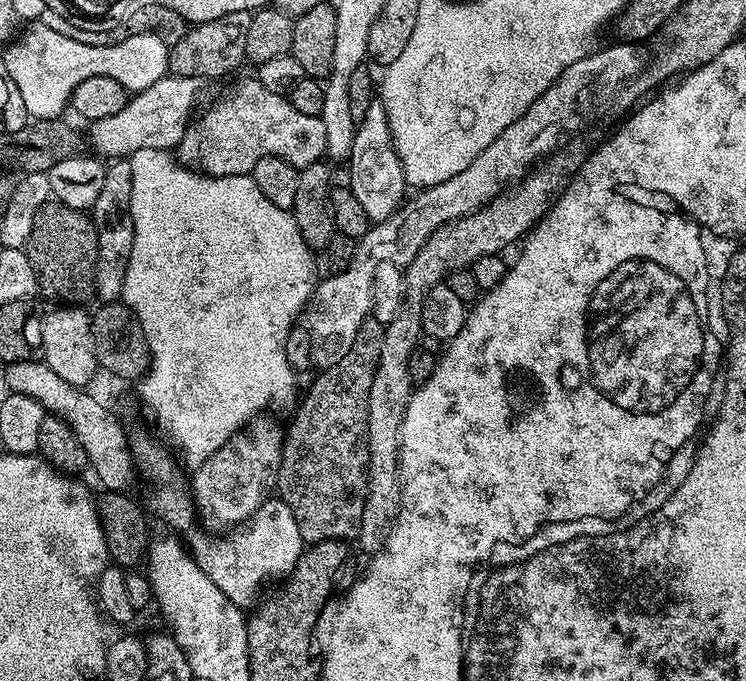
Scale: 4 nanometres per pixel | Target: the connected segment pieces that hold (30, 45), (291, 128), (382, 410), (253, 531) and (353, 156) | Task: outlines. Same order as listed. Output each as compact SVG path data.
M39 22L25 28L28 29L3 49L2 59L33 121L61 119L64 108L66 112L69 107L72 91L78 82L86 82L86 78L114 78L128 93L135 94L145 92L154 82L169 75L169 45L156 32L139 30L117 44L87 44L74 42L74 38L66 38L66 34L58 34L58 30L50 30L50 26Z
M255 78L242 81L229 96L222 97L217 104L210 105L202 112L189 123L174 152L184 167L202 172L206 176L247 176L254 165L267 156L277 156L290 162L295 168L302 169L317 163L326 153L326 126L319 116L301 114L294 110L287 96L279 96L274 94L274 90L266 90L266 86L262 86L262 82Z
M564 148L553 151L551 155L540 161L518 186L505 191L503 196L495 196L492 201L484 205L477 212L468 216L462 216L459 220L442 225L436 233L414 254L414 262L410 262L403 269L404 274L404 305L402 310L394 318L394 322L384 325L384 337L382 338L382 354L378 358L378 366L374 370L374 382L370 382L370 398L368 399L368 498L364 502L364 515L370 521L380 520L384 529L361 527L358 544L375 554L383 549L386 543L385 530L391 529L400 514L402 503L402 489L400 487L400 427L406 414L406 406L410 402L414 391L414 385L410 378L410 354L420 346L420 337L424 335L422 330L422 302L426 294L435 284L447 281L448 275L459 268L471 268L478 258L486 254L500 254L512 243L523 241L524 237L532 231L535 224L544 217L550 205L555 201L558 193L567 185L580 170L582 155L576 148Z
M279 498L265 499L250 519L235 530L217 536L220 536L217 540L197 542L194 547L196 561L210 582L214 582L214 586L218 586L218 590L242 610L253 607L251 604L267 580L279 581L287 577L306 547L302 534L298 534L298 522L294 522L294 514L290 514L290 506Z
M378 98L372 100L370 106L367 107L366 114L357 123L348 166L350 166L348 187L361 203L369 221L380 223L392 216L403 203L408 185L405 182L395 140L390 134L385 106Z

